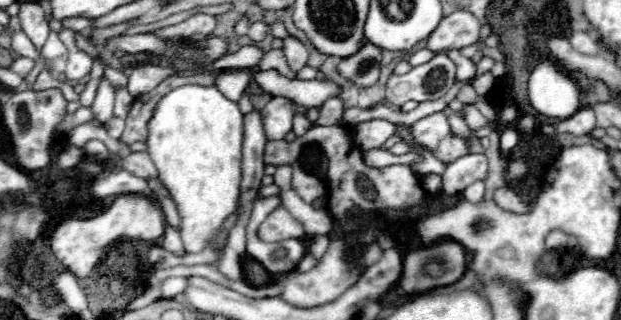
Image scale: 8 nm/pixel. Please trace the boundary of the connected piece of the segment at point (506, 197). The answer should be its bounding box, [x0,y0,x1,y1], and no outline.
[493,187,527,213]

